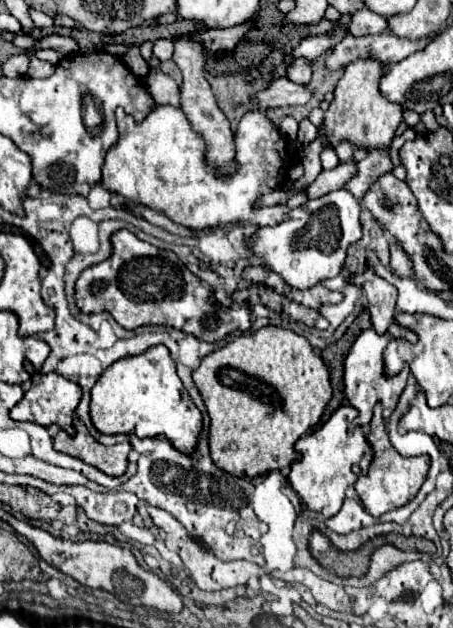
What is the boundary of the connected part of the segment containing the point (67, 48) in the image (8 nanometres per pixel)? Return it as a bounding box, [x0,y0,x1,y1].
[29,35,77,57]

